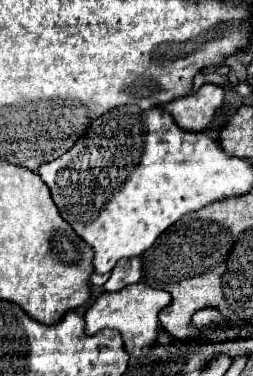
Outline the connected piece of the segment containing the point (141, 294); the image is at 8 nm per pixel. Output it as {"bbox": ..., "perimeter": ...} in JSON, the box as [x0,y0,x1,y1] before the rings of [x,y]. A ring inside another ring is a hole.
{"bbox":[86,282,170,358],"perimeter":[[[144,282],[130,284],[118,292],[104,292],[96,302],[86,310],[86,334],[96,334],[104,328],[118,330],[124,340],[124,348],[128,354],[140,358],[148,354],[148,348],[152,346],[156,334],[158,334],[158,312],[170,304],[170,294],[166,290],[154,290]]]}

